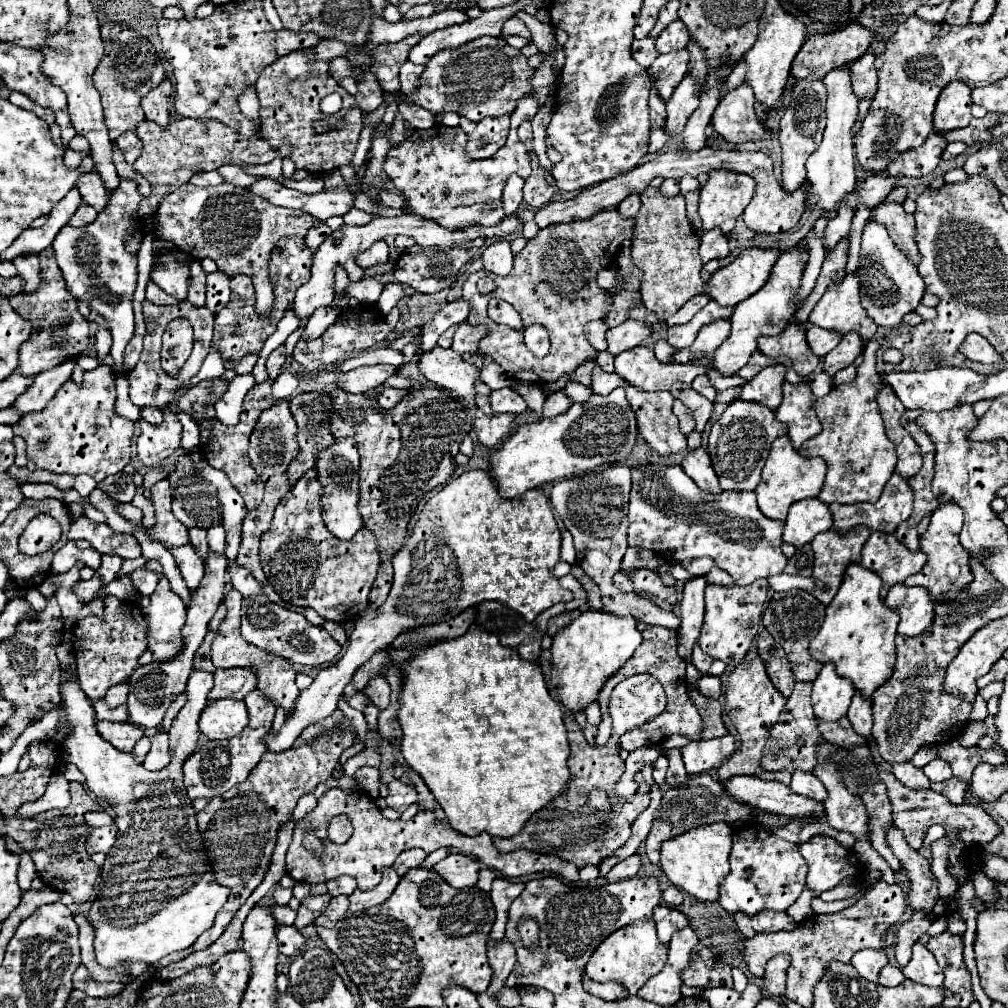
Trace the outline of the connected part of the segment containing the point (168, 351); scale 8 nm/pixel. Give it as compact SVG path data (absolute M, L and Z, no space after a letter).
M174 319L164 331L162 337L161 366L170 377L176 377L182 369L184 361L190 357L192 351L192 325L188 319Z

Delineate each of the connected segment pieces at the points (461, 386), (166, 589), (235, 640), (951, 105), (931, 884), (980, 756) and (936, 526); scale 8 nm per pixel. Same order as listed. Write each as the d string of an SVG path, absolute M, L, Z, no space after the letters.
M436 345L432 351L420 357L418 365L420 373L428 381L444 389L450 389L456 397L464 399L468 405L474 405L476 399L474 383L478 379L478 367L464 361L460 353Z
M160 575L156 591L150 595L146 613L148 625L148 649L154 659L168 659L180 651L180 629L186 621L184 601L170 589L166 575Z
M230 589L224 597L224 605L228 609L228 615L220 623L218 635L212 643L212 663L214 663L214 667L226 667L226 669L250 667L250 669L258 671L258 691L264 697L268 697L276 707L282 707L286 715L290 715L294 711L294 703L300 695L300 689L294 683L296 671L292 669L292 665L286 659L282 659L274 653L268 653L264 649L258 649L256 645L250 645L248 641L242 639L242 635L240 635L240 603L242 603L242 595L236 589Z
M958 79L950 81L942 89L936 101L936 109L934 109L936 131L950 131L950 129L966 127L972 119L970 107L972 107L972 99L970 99L968 85Z
M894 825L886 829L886 841L892 853L896 853L896 857L908 871L908 877L910 877L908 901L912 909L924 909L928 911L930 919L934 919L932 907L938 901L938 881L934 881L928 859L924 859L916 849L912 849L904 839L904 831L900 831Z
M948 741L944 745L938 747L938 757L946 759L954 771L954 777L962 779L964 783L970 783L970 777L972 777L972 771L978 763L986 761L991 765L1001 765L1006 762L1005 754L998 749L980 749L980 747L962 747L958 741Z
M952 501L938 505L938 509L932 513L928 531L920 537L920 549L928 555L928 561L916 575L912 575L904 581L906 585L926 587L932 595L932 601L936 601L936 603L956 599L960 589L972 581L972 571L968 565L970 553L958 541L962 521L964 521L964 515L962 515L962 509L958 509L958 505L954 505Z

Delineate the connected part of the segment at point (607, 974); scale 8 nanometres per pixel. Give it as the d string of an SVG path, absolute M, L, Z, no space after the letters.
M636 921L632 925L626 925L612 935L608 935L592 953L592 957L586 963L586 973L596 983L610 983L616 981L626 987L630 995L636 995L636 991L658 971L662 971L666 963L668 947L660 945L656 937L656 923L654 921Z

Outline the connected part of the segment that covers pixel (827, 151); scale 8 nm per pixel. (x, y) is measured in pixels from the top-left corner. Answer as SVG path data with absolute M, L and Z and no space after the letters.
M850 63L832 69L830 73L824 75L824 85L828 89L828 103L826 103L826 131L822 137L820 147L808 157L806 163L806 181L810 183L810 193L808 197L814 197L814 201L822 207L822 213L828 213L830 209L838 209L838 215L828 221L826 225L826 247L832 249L840 237L846 237L850 231L850 221L854 217L852 209L844 205L844 195L850 193L856 187L856 177L854 177L854 143L852 143L852 127L858 117L858 97L852 91L850 83Z

